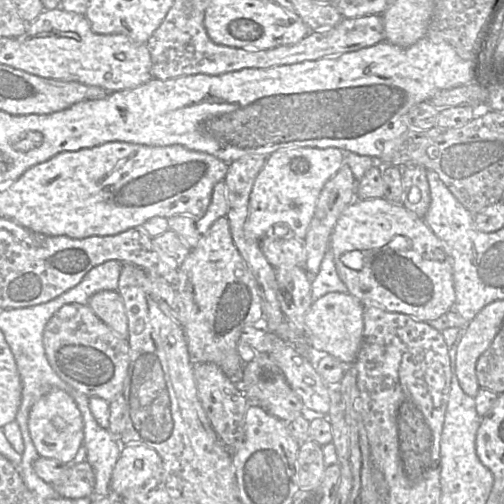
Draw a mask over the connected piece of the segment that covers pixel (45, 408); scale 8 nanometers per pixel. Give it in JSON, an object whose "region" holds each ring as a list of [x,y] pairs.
{"region":[[[55,389],[42,396],[31,408],[28,429],[40,457],[71,464],[83,445],[84,427],[81,413],[74,399],[65,391]]]}

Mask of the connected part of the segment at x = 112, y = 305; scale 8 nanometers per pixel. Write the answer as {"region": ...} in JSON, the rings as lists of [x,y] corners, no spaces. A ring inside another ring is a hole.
{"region":[[[99,291],[88,301],[89,308],[115,334],[128,338],[128,320],[120,294],[116,291]]]}

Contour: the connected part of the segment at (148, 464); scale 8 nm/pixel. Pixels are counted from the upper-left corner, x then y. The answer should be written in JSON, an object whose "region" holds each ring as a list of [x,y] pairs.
{"region":[[[122,445],[111,479],[111,494],[107,497],[120,498],[124,491],[142,485],[154,475],[161,463],[159,454],[146,445]]]}

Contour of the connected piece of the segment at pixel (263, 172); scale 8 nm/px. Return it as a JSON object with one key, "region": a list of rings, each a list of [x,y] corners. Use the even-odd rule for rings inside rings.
{"region":[[[290,147],[268,155],[251,190],[247,230],[255,239],[260,240],[273,225],[283,223],[296,238],[303,240],[325,183],[343,165],[344,151],[336,147]]]}

